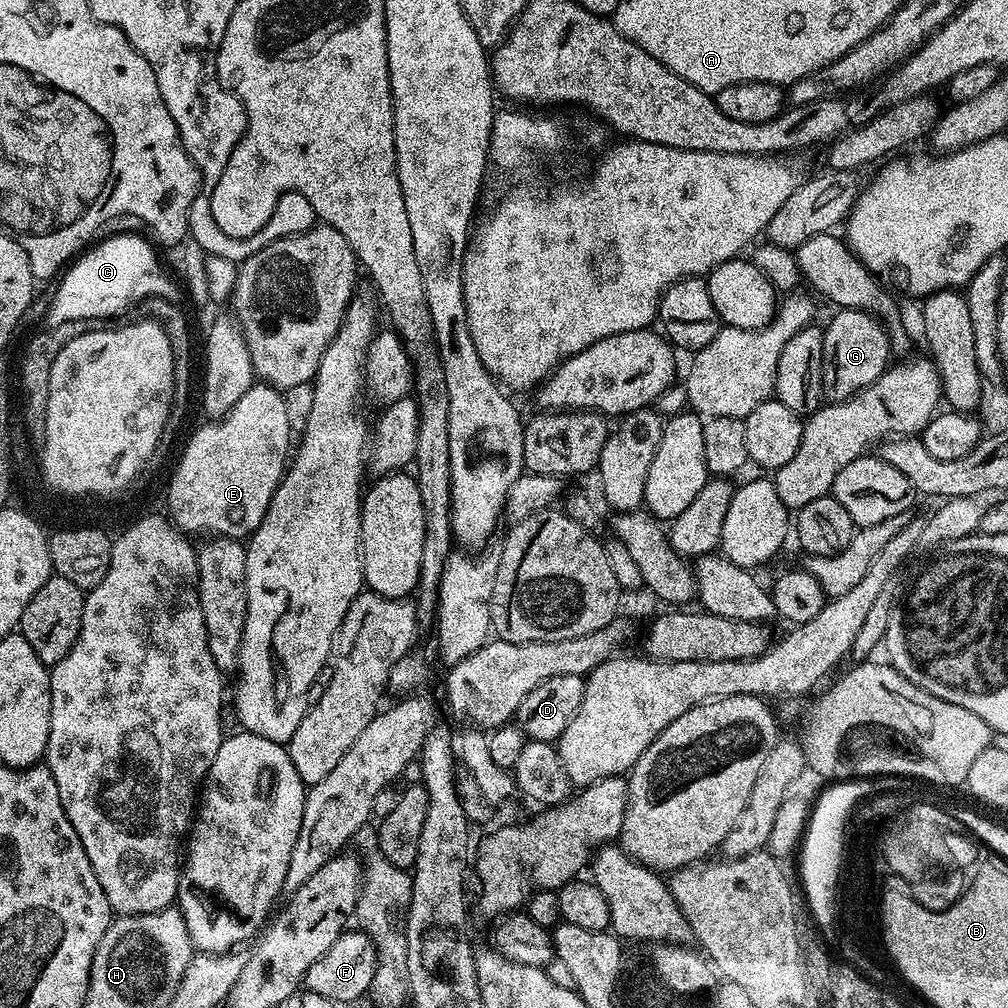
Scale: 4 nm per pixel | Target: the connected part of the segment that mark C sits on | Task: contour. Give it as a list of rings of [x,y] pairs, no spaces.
[[[120,234],[106,239],[93,251],[87,249],[63,273],[63,280],[59,284],[46,312],[45,325],[49,328],[59,326],[68,321],[82,320],[110,320],[128,308],[132,309],[147,297],[161,296],[165,300],[179,301],[182,290],[179,283],[159,264],[158,258],[149,242],[134,234]]]

